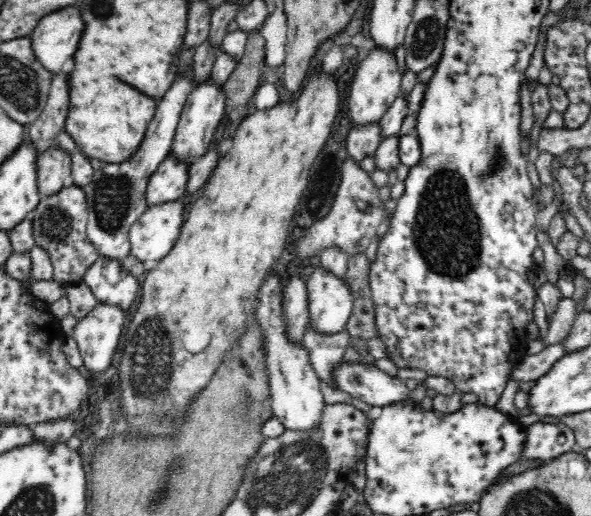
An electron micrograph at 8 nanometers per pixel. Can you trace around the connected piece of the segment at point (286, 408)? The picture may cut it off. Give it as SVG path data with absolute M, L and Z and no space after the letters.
M271 273L269 279L261 284L258 299L261 306L257 309L257 321L263 330L263 340L267 349L267 371L269 372L270 403L272 416L275 416L283 428L310 432L321 423L322 411L326 406L320 386L322 382L311 368L307 349L292 345L286 337L286 325L282 319L283 285L279 275Z

